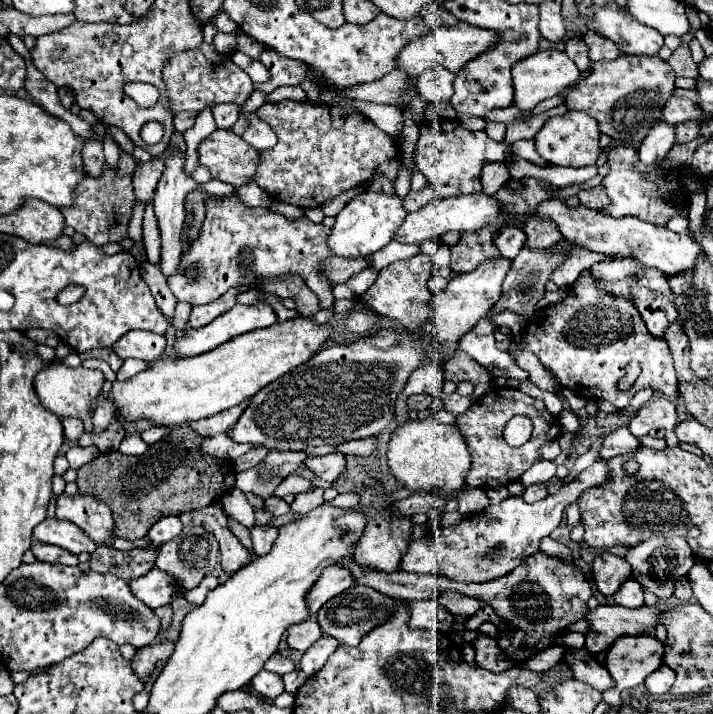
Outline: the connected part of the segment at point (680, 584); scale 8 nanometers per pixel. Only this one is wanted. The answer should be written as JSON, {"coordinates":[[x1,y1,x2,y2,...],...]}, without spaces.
{"coordinates":[[687,578,675,582,675,598,679,598,681,602,691,600,691,586,689,586,689,580]]}

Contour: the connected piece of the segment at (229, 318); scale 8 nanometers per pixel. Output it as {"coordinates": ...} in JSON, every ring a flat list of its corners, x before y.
{"coordinates":[[259,302,251,306,235,304,223,316,215,318,211,324,197,330,187,330,183,338,177,338,175,352,179,358,197,356,211,348,221,346,223,342,235,338,237,334,269,328,275,322,277,322,277,314,267,302]]}

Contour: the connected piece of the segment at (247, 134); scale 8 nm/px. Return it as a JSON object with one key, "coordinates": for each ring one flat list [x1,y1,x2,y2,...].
{"coordinates":[[253,112,253,114,249,114,249,122,243,132,243,140,257,150,267,150,267,148,275,146,275,132,271,132,269,124,263,122,257,116,257,112]]}

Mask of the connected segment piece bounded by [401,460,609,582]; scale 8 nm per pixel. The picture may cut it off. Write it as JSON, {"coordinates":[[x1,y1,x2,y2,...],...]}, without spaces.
{"coordinates":[[597,460,593,466,583,470,575,480,565,484,557,494,527,504,523,498,505,498,501,504,489,506,487,510,463,518,459,524,449,528,437,528,429,536,423,536,409,544,407,554,401,560,401,570,419,574,439,574,455,582,483,582,495,580,495,576,505,576,515,568,515,562,525,560,531,552,539,550,539,540,549,536,563,518,563,510,575,502,583,490,603,484,607,480,607,462]]}

